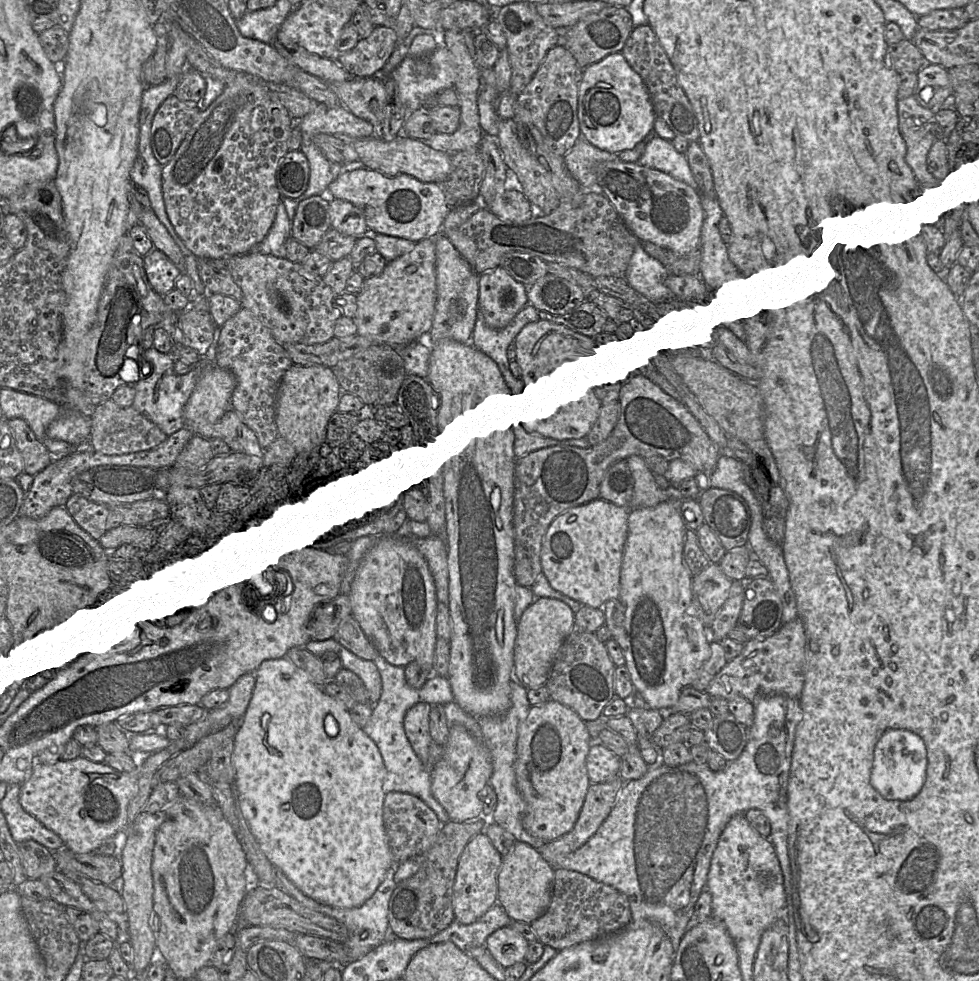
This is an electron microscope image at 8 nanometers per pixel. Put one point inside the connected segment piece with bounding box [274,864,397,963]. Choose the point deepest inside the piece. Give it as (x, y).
(368, 926)

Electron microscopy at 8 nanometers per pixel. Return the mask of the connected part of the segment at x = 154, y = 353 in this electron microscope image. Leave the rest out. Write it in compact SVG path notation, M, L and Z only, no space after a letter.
M155 348L142 352L143 370L147 377L135 386L135 397L132 407L156 425L167 437L185 428L184 406L197 383L201 366L191 367L188 374L177 375L174 372L175 358L171 353L163 354Z

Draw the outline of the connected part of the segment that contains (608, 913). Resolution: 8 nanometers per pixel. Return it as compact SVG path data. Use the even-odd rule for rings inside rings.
M554 870L552 898L546 912L530 925L538 941L557 951L617 933L632 921L629 900L617 889L573 870Z

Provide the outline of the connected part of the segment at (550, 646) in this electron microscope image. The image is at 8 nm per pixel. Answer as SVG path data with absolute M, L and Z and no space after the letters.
M550 597L535 598L523 612L518 622L514 674L526 689L545 685L557 653L575 624L574 615L575 613L568 604Z

